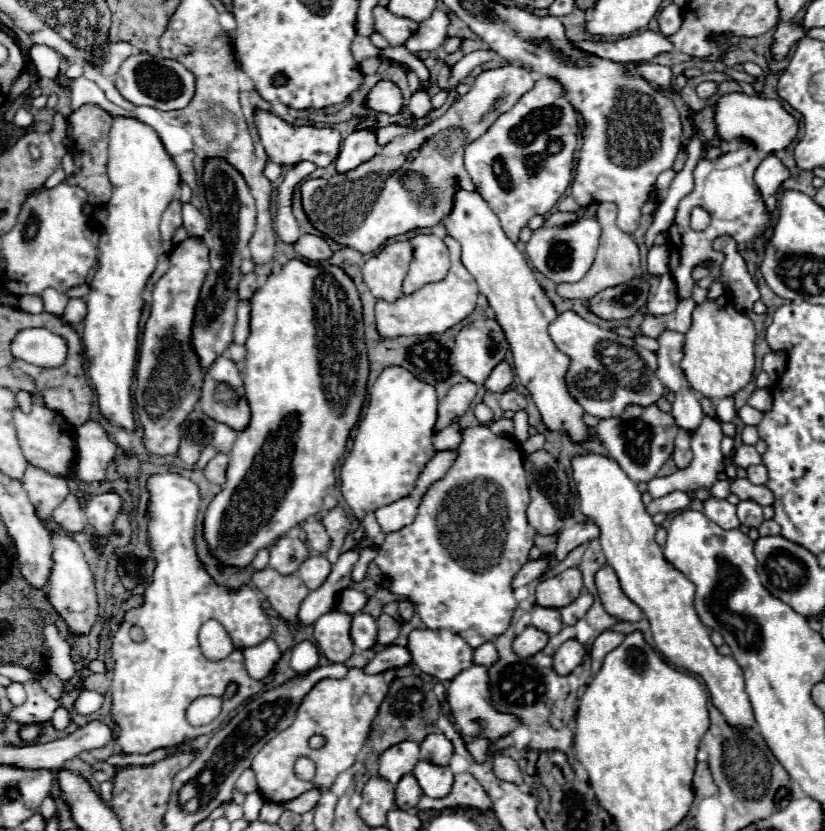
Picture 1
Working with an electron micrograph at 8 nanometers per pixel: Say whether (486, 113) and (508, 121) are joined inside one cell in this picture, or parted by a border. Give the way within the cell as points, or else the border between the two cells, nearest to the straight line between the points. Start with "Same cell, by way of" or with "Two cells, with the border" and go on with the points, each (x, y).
Two cells, with the border (467, 147), (470, 141), (482, 136), (503, 112), (508, 112), (517, 103), (517, 100), (520, 100), (521, 96), (524, 96), (525, 92), (531, 89)

